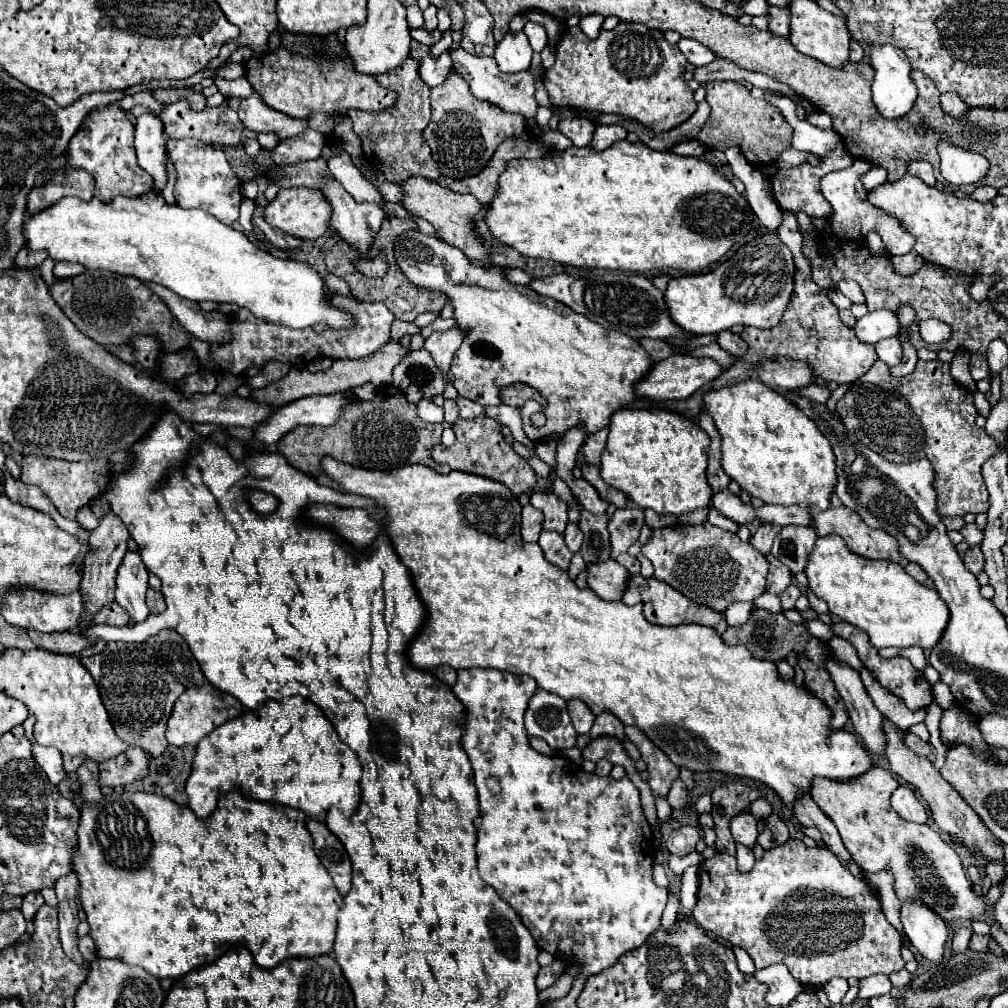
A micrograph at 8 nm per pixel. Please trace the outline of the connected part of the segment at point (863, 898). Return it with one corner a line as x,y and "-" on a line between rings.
788,839
784,845
766,851
748,873
736,869
736,857
716,853
700,863
698,883
698,903
692,911
694,921
730,945
746,949
756,969
782,963
796,981
808,987
818,987
832,977
864,979
874,973
890,975
892,971
904,969
900,955
902,939
898,931
886,921
866,881
854,877
828,849
806,847
800,839

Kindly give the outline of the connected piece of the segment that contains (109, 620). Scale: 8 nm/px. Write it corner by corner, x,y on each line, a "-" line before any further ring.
110,603
106,605
106,609
102,609
96,617
94,617
94,623
96,625
114,625
114,627
120,627
120,625
128,625
130,617
126,613
126,609
122,609
118,603

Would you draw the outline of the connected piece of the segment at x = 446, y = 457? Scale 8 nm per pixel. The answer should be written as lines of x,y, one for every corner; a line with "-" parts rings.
476,417
476,419
458,419
458,425
454,425
456,433
456,445
452,447
434,447
432,457
438,463
446,463
456,471
472,473
472,475
482,475
490,477
494,481
504,483
514,495
526,493
536,485
536,475
532,467
502,439
500,435
500,423
492,417

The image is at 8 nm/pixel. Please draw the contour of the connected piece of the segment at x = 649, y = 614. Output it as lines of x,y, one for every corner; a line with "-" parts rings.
630,575
626,581
626,591
620,599
624,605
642,605
642,613
646,617
646,621
654,623
654,625
682,625
682,623
696,623
696,625
706,625
712,627
716,633
724,633
726,631
726,621
722,619
722,615
712,613
712,609
706,609
702,605
696,605
694,601
690,601
688,597
684,597
682,593
678,593
676,589
672,589
668,583
656,579
656,577
642,577
642,575

